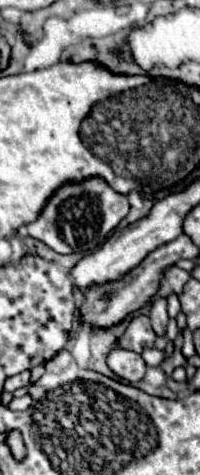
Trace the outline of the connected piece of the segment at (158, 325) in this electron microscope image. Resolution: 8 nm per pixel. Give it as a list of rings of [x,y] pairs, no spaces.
[[[156,299],[152,303],[150,311],[150,321],[152,329],[158,337],[166,337],[166,325],[168,325],[168,313],[166,313],[166,299]]]

